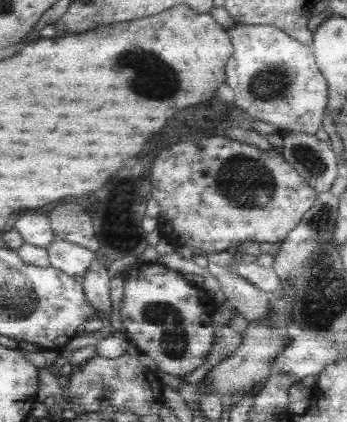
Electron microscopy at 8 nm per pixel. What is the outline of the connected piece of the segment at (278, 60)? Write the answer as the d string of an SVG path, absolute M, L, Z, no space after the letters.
M234 21L233 27L228 29L228 35L233 54L225 64L225 83L235 92L235 105L247 111L255 120L268 123L281 132L315 135L322 129L329 93L327 81L319 72L312 49L273 25L247 25Z

